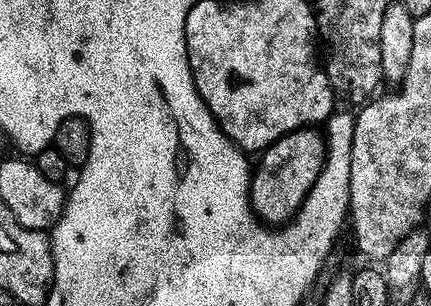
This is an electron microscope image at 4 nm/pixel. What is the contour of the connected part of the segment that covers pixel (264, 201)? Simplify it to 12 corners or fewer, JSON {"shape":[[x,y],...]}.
{"shape":[[315,127],[286,134],[259,157],[250,196],[263,219],[296,215],[324,168]]}

